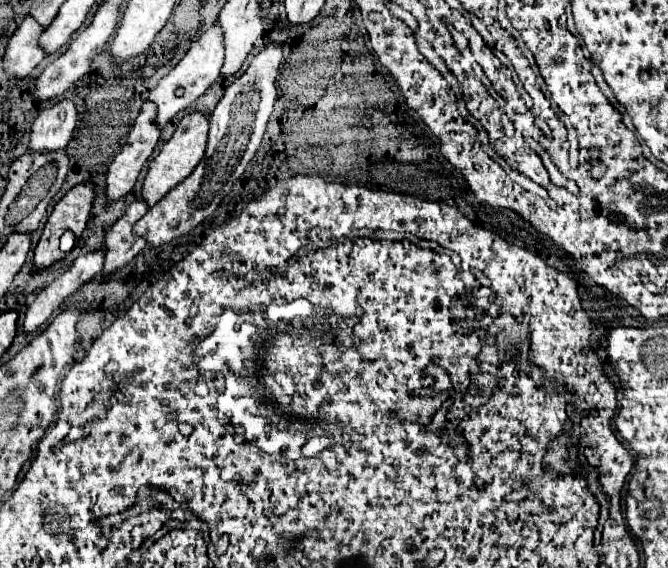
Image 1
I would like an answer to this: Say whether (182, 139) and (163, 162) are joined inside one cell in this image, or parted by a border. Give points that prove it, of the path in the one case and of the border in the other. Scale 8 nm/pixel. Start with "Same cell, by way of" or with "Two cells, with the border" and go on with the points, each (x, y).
Same cell, by way of (175, 151)

